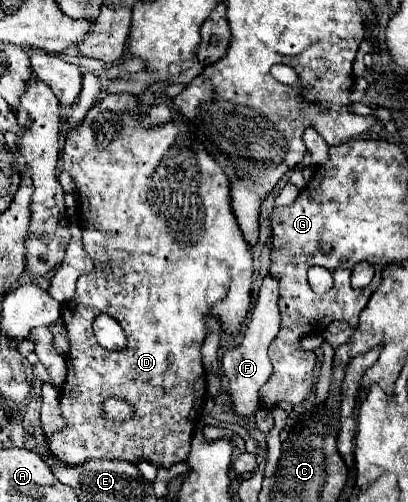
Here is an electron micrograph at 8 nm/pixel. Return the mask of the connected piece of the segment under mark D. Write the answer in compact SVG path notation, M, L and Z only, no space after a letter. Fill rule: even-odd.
M109 94L109 96L105 96L87 112L83 122L67 134L65 148L61 154L61 168L65 172L69 172L77 184L77 190L75 190L77 212L79 212L79 220L85 228L83 230L83 246L85 246L85 252L89 254L89 258L95 262L95 268L77 280L77 290L73 294L73 300L69 300L61 306L61 320L65 324L67 340L69 340L69 356L67 356L69 374L67 374L67 384L61 390L59 406L61 406L61 414L63 414L67 424L61 432L47 436L47 444L49 444L49 454L55 456L57 460L69 464L69 466L85 464L87 460L93 460L93 458L111 458L111 460L129 460L129 462L147 460L147 462L161 466L161 468L169 468L177 462L183 462L185 456L189 454L189 444L191 444L193 432L201 420L201 412L203 412L201 406L207 398L207 390L205 390L207 382L205 382L203 364L201 364L201 344L207 336L205 318L213 316L219 324L225 324L225 332L229 336L235 336L241 330L241 324L247 318L247 312L251 306L251 282L253 282L251 248L249 248L249 244L245 244L243 234L237 230L237 226L225 226L225 224L237 224L233 210L231 210L231 204L229 204L229 178L223 174L219 164L205 150L191 150L193 136L185 134L183 122L167 122L159 128L145 128L145 124L135 114L131 114L133 108L137 108L137 96L133 96L133 94ZM99 314L109 314L111 318L115 318L121 324L121 328L125 330L125 336L127 336L125 350L111 352L111 350L105 350L103 346L97 344L97 340L93 338L93 326L91 324L93 324L95 316L99 316ZM109 396L129 400L135 406L137 416L129 422L123 422L123 424L103 420L101 412L97 408Z

